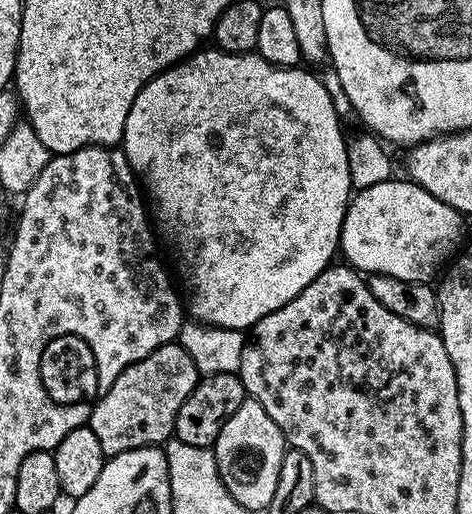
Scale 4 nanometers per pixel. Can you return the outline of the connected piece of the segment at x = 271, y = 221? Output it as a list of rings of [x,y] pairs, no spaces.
[[[201,48],[197,50],[196,53],[189,54],[183,62],[177,62],[175,66],[167,70],[161,70],[159,74],[155,74],[155,76],[144,85],[142,92],[138,92],[134,104],[130,104],[130,116],[126,116],[126,128],[124,129],[122,149],[126,156],[126,160],[130,164],[130,168],[136,173],[147,201],[150,203],[150,218],[154,223],[155,233],[158,235],[159,241],[163,243],[163,245],[164,242],[168,245],[168,250],[172,253],[172,258],[176,261],[177,268],[180,269],[180,278],[184,281],[185,286],[185,290],[182,290],[182,294],[186,299],[187,313],[191,315],[195,321],[204,322],[207,326],[221,326],[222,328],[234,328],[235,330],[247,331],[249,328],[255,326],[258,320],[262,320],[262,316],[266,316],[270,312],[282,308],[282,304],[294,300],[294,296],[298,296],[298,292],[302,292],[302,288],[306,288],[322,271],[333,265],[335,258],[332,257],[337,257],[340,248],[342,224],[344,223],[344,217],[348,211],[349,201],[354,193],[350,180],[349,165],[347,163],[348,142],[346,141],[346,137],[344,138],[343,132],[340,131],[341,115],[334,108],[330,92],[326,92],[324,83],[319,77],[315,78],[310,71],[304,70],[308,68],[275,66],[255,52],[250,54],[231,54],[219,48],[211,49],[212,50]]]

